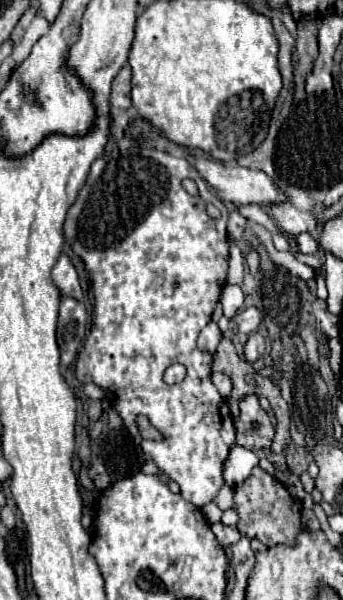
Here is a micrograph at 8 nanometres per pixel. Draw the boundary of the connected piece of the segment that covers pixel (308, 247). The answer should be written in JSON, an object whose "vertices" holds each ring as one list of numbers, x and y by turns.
{"vertices":[[300,234,296,240,298,240,298,246,300,246,300,252,304,252,304,254,316,254,318,252,316,240,310,234]]}

